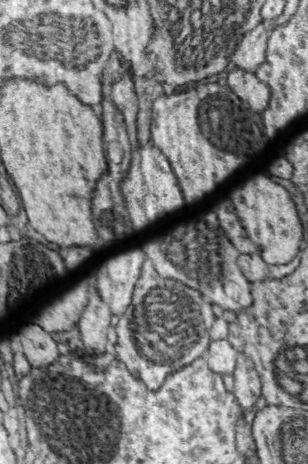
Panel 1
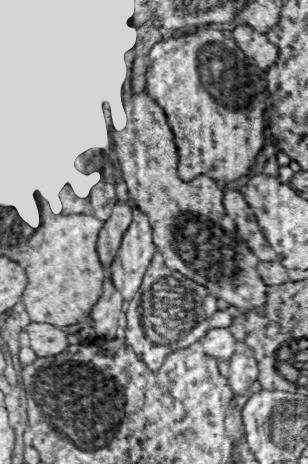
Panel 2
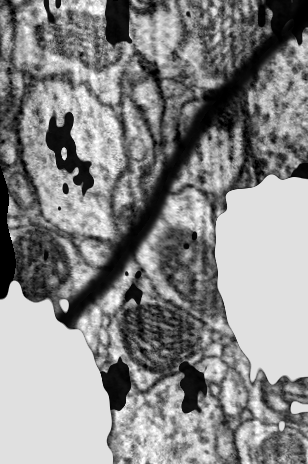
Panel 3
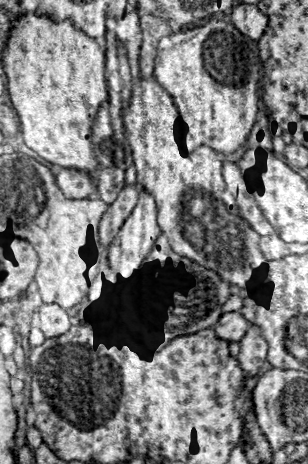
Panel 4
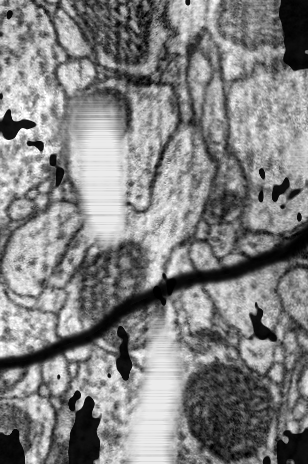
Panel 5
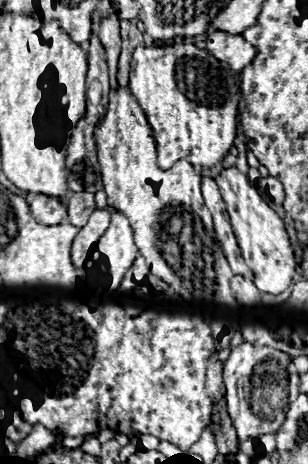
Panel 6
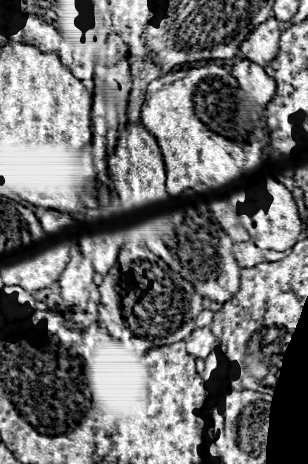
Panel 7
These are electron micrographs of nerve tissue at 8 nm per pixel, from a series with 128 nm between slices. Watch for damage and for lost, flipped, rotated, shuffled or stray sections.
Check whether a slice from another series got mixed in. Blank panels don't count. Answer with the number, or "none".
none

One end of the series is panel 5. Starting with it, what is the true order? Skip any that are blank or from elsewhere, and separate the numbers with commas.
5, 6, 3, 1, 2, 4, 7

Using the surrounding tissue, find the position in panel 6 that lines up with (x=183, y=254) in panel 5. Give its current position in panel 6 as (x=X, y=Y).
(x=112, y=224)

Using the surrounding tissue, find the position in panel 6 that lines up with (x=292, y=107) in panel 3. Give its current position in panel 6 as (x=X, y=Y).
(x=293, y=83)

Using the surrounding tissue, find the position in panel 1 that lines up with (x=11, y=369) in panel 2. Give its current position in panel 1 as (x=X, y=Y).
(x=9, y=384)

